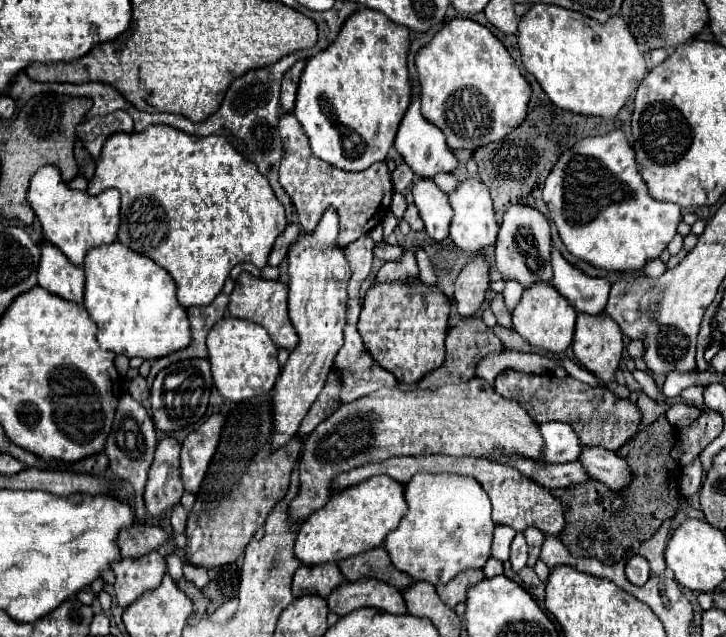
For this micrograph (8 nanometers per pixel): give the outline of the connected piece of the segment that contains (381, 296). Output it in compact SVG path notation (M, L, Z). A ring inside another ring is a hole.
M420 279L376 283L366 291L358 331L366 349L380 367L394 373L402 383L416 383L444 361L448 315L450 301L438 285L430 287Z

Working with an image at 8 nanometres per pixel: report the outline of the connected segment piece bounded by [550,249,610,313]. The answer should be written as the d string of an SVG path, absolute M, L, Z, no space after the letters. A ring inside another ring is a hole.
M552 249L552 285L582 313L602 313L608 301L610 283L604 277L588 277L570 265L558 249Z

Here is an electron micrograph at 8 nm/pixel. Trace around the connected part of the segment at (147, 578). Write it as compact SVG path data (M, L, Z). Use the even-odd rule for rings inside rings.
M152 551L140 559L122 559L112 565L112 571L116 573L116 601L126 609L138 597L160 585L166 575L166 563L160 553Z

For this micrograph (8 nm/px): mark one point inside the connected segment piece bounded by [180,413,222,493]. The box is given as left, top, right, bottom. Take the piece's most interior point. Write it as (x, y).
(198, 447)

